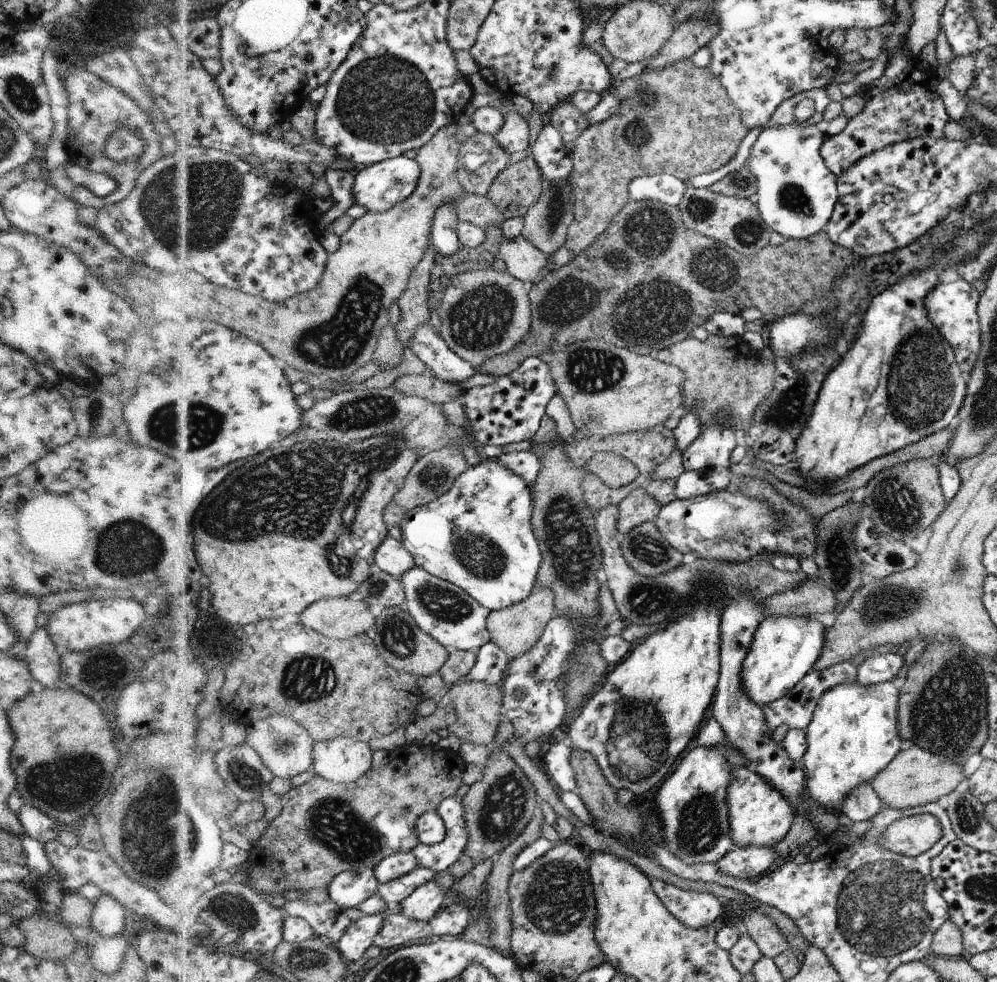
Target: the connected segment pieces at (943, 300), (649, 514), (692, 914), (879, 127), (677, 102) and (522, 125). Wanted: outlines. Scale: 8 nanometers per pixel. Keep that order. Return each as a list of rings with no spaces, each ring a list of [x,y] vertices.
[[[958,277],[953,283],[939,283],[924,302],[928,318],[955,350],[956,361],[966,377],[975,367],[981,349],[980,313],[977,310],[980,300],[981,294],[968,281]]]
[[[645,486],[632,491],[617,507],[620,512],[618,521],[619,539],[628,534],[635,526],[646,521],[654,522],[654,514],[659,509],[656,502],[645,490]]]
[[[649,877],[658,898],[665,903],[673,915],[691,929],[701,929],[713,924],[722,914],[722,904],[712,894],[702,892],[674,892],[674,885],[662,879]]]
[[[904,36],[904,42],[893,56],[889,56],[888,63],[885,66],[884,75],[872,81],[867,87],[864,87],[862,96],[865,99],[864,110],[861,114],[850,119],[846,128],[837,135],[828,136],[821,146],[821,155],[826,166],[836,176],[840,176],[846,169],[854,166],[856,162],[864,159],[870,153],[885,149],[887,146],[896,145],[899,142],[916,138],[916,136],[929,136],[942,139],[942,130],[946,122],[950,120],[944,104],[936,92],[938,88],[938,75],[936,70],[924,70],[924,64],[914,55],[910,55],[905,48],[907,36]]]
[[[690,59],[616,81],[608,92],[618,99],[619,111],[603,123],[586,127],[569,150],[573,169],[569,174],[569,183],[573,194],[574,218],[567,228],[565,247],[575,255],[586,250],[630,200],[629,186],[634,178],[668,173],[686,181],[692,176],[718,170],[732,160],[750,130],[741,119],[741,110],[735,106],[725,87],[721,86],[717,75],[708,66],[696,67]]]
[[[493,90],[488,94],[475,94],[473,105],[477,106],[477,108],[485,106],[497,107],[503,111],[505,124],[502,125],[501,132],[493,137],[503,151],[510,154],[512,152],[522,152],[522,150],[529,148],[530,128],[524,118],[514,109],[513,105],[504,100],[505,98],[500,92]]]

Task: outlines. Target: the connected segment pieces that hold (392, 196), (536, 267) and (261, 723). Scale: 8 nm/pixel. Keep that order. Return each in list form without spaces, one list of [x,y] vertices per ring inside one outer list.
[[[402,155],[388,159],[374,166],[365,167],[358,174],[353,186],[356,204],[367,208],[368,211],[383,213],[392,210],[397,204],[408,200],[417,192],[423,170],[416,158]]]
[[[522,235],[513,241],[504,238],[499,248],[498,258],[505,262],[507,271],[511,275],[529,287],[543,276],[542,271],[550,264],[548,256]]]
[[[274,713],[266,718],[256,719],[247,725],[247,740],[264,759],[266,766],[276,776],[282,778],[296,778],[302,772],[308,772],[315,766],[315,746],[317,740],[302,723],[292,715]]]

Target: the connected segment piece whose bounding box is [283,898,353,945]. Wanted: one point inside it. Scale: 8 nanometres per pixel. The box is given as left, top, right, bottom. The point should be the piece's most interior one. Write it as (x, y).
(330, 921)

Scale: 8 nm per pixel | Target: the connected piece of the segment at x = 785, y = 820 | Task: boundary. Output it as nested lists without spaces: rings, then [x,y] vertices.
[[[746,766],[733,770],[732,784],[728,788],[730,836],[739,847],[775,847],[788,834],[796,811],[772,783]]]

